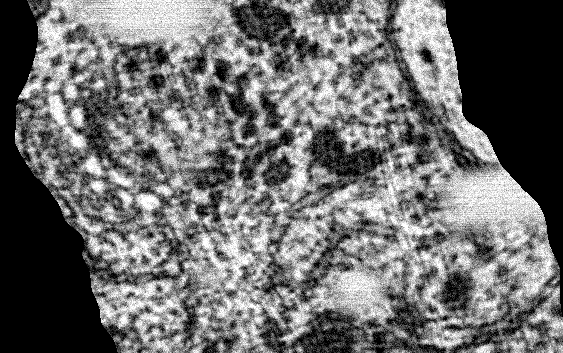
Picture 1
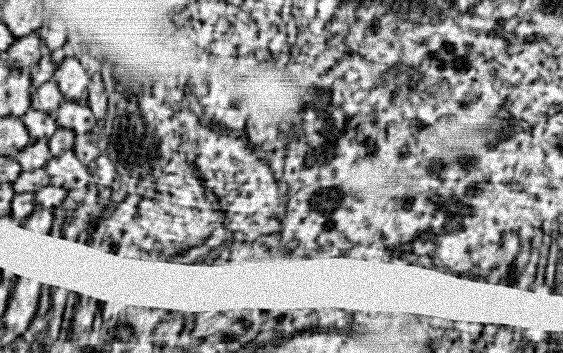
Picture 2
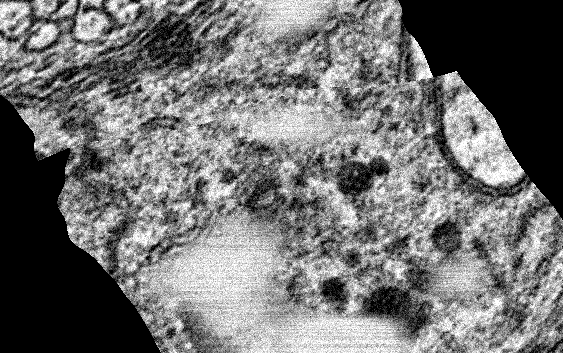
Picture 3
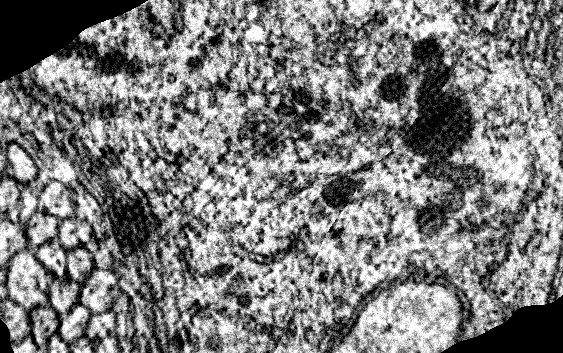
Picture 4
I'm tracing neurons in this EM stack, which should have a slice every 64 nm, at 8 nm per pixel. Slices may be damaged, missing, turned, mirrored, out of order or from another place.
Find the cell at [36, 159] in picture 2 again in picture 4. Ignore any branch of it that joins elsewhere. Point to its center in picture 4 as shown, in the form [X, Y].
[62, 295]

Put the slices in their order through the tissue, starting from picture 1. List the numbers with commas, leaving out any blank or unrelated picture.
1, 2, 3, 4

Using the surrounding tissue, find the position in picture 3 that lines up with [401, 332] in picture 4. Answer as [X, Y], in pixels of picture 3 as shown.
[486, 128]

